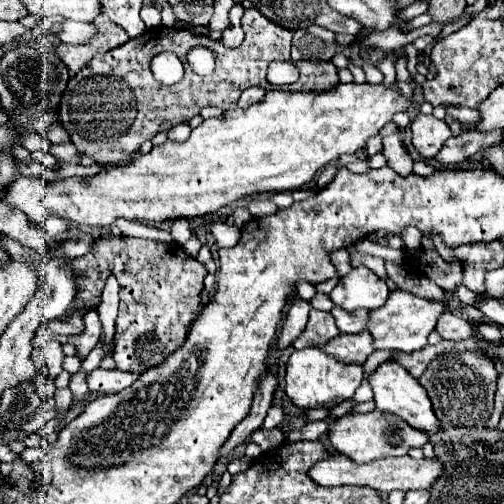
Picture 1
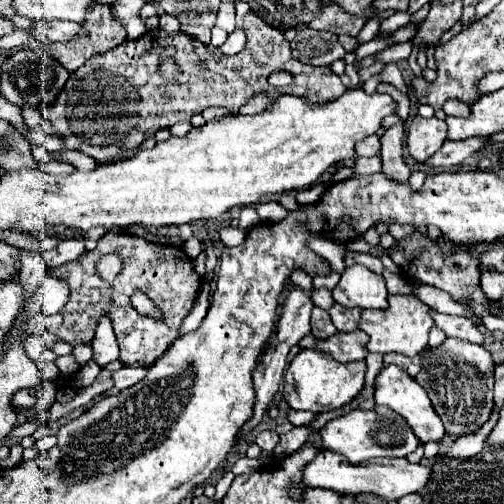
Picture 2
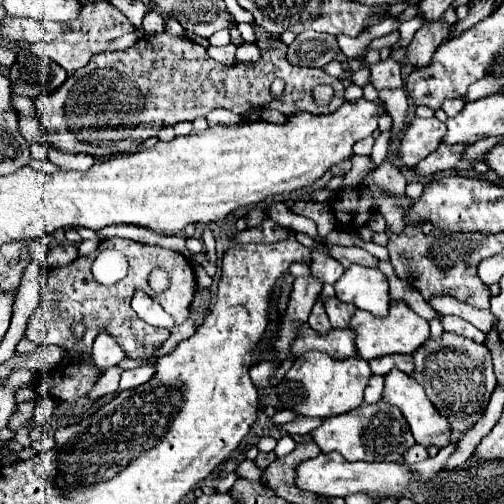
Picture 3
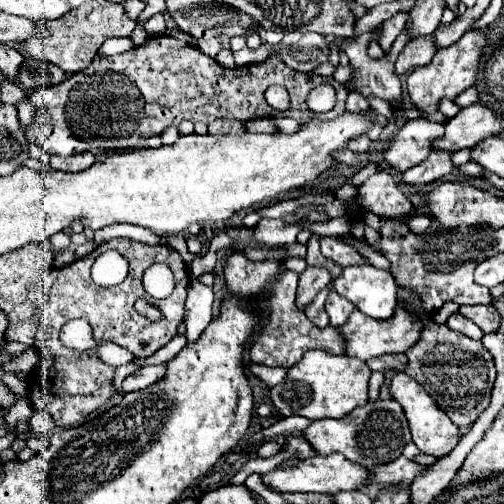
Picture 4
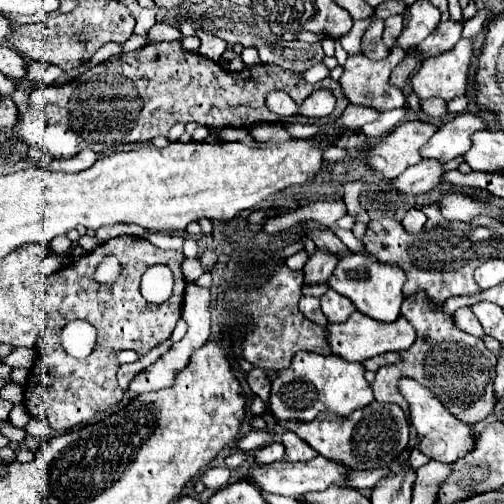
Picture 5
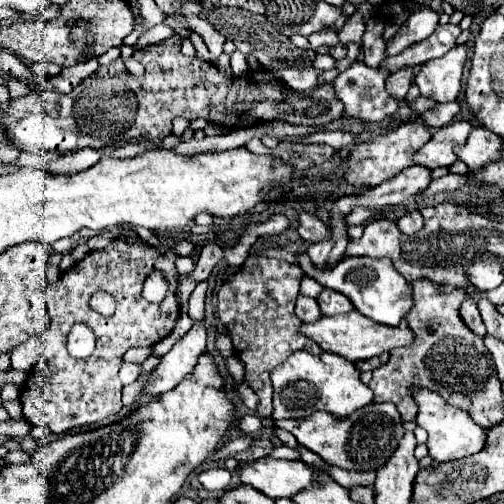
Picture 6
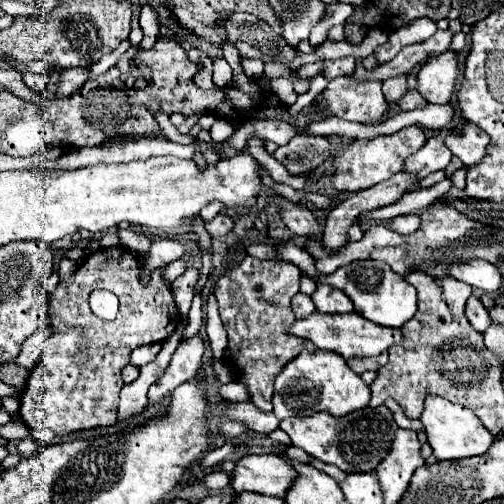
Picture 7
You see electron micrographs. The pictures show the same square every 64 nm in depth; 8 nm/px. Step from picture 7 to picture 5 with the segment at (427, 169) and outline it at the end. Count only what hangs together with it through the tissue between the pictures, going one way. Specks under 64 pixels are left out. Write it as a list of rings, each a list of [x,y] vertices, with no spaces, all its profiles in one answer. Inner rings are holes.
[[[462,112],[450,118],[440,126],[436,136],[428,140],[422,148],[424,158],[436,158],[442,162],[448,162],[460,154],[466,154],[472,146],[472,134],[486,130],[488,122],[472,112]]]

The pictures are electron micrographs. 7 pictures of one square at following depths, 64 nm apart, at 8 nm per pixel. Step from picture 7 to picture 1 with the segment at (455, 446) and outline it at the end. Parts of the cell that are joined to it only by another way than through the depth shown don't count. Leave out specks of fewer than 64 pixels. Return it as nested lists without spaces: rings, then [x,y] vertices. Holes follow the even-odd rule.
[[[388,360],[388,362],[380,364],[374,372],[368,374],[368,382],[374,390],[374,402],[380,412],[390,412],[390,414],[406,420],[410,426],[426,430],[426,432],[438,430],[438,420],[434,416],[434,410],[432,410],[426,390],[420,386],[420,382],[414,376],[408,374],[408,370],[404,366],[400,366],[394,360]]]

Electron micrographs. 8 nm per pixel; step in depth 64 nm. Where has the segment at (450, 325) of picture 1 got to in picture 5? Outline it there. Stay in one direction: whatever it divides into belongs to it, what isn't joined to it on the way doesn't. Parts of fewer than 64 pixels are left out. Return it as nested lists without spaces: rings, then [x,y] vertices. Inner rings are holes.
[[[460,308],[460,310],[456,310],[456,314],[452,316],[452,320],[454,320],[456,328],[460,328],[460,330],[476,336],[476,338],[482,338],[482,336],[484,336],[484,330],[482,330],[480,322],[474,318],[474,314],[470,312],[470,308]]]

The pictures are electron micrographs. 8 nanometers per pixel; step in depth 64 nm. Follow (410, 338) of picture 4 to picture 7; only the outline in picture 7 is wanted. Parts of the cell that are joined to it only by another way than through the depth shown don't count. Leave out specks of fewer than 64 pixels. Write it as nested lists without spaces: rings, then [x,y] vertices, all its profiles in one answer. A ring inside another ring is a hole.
[[[314,312],[312,316],[308,316],[308,320],[296,320],[296,324],[288,332],[294,334],[294,336],[312,340],[316,344],[316,348],[336,352],[336,354],[344,356],[346,360],[364,358],[364,356],[378,356],[378,354],[386,352],[392,344],[404,342],[402,328],[386,328],[386,326],[374,324],[366,318],[362,318],[358,312],[350,312],[350,314],[320,314],[320,312]]]

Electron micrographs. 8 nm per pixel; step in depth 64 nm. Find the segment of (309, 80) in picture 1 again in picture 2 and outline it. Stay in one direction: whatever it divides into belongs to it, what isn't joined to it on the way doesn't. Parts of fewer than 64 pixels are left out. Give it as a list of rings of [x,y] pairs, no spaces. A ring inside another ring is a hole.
[[[248,10],[244,16],[244,30],[246,30],[246,46],[242,52],[234,56],[214,56],[208,46],[184,32],[166,34],[160,28],[148,30],[138,40],[128,40],[106,54],[92,56],[84,68],[78,68],[60,92],[60,100],[46,112],[46,118],[58,120],[54,122],[56,132],[62,134],[64,144],[68,150],[80,150],[92,156],[98,164],[124,160],[130,152],[136,150],[136,144],[142,144],[144,134],[134,132],[134,144],[78,144],[84,140],[84,126],[78,122],[84,118],[68,118],[68,112],[76,108],[84,116],[104,116],[104,112],[176,112],[176,120],[190,120],[194,114],[202,112],[208,106],[224,106],[230,112],[238,112],[244,100],[252,94],[252,88],[264,88],[268,96],[278,94],[294,94],[304,96],[312,102],[328,102],[340,96],[346,86],[340,82],[340,76],[332,72],[330,66],[310,66],[300,64],[290,54],[290,42],[286,40],[284,32],[266,24],[254,10]],[[162,56],[174,56],[180,74],[174,82],[164,82],[158,76],[158,60]],[[204,58],[208,62],[208,70],[200,70],[196,60]],[[272,70],[290,70],[294,74],[294,84],[274,88],[266,84],[266,78]]]

